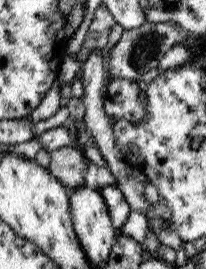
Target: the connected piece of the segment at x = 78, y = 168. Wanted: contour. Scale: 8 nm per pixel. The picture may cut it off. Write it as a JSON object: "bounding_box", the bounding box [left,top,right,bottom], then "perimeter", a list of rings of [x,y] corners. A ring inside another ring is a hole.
{"bounding_box":[48,146,88,191],"perimeter":[[[67,146],[50,153],[48,169],[70,191],[84,185],[84,172],[88,164],[83,151]]]}

